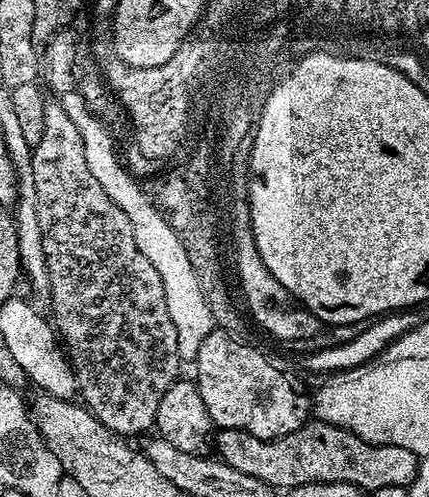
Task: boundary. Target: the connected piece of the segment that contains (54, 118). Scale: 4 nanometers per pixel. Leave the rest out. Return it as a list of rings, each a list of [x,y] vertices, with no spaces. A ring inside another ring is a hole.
[[[47,102],[44,109],[44,137],[40,137],[40,145],[36,145],[31,153],[32,176],[36,185],[36,217],[39,218],[40,233],[43,234],[43,249],[48,278],[51,281],[48,301],[52,303],[52,321],[59,335],[65,343],[67,358],[74,371],[75,386],[87,410],[90,410],[104,426],[115,435],[131,437],[154,427],[156,411],[160,407],[160,400],[164,393],[180,377],[182,360],[179,357],[179,342],[176,338],[176,325],[172,324],[171,314],[168,313],[167,298],[164,297],[164,281],[160,281],[160,273],[156,273],[156,265],[140,253],[136,245],[136,237],[124,209],[108,197],[104,185],[96,181],[92,169],[88,169],[88,160],[84,157],[84,137],[80,137],[80,129],[72,122],[72,117],[64,113],[61,102]]]

